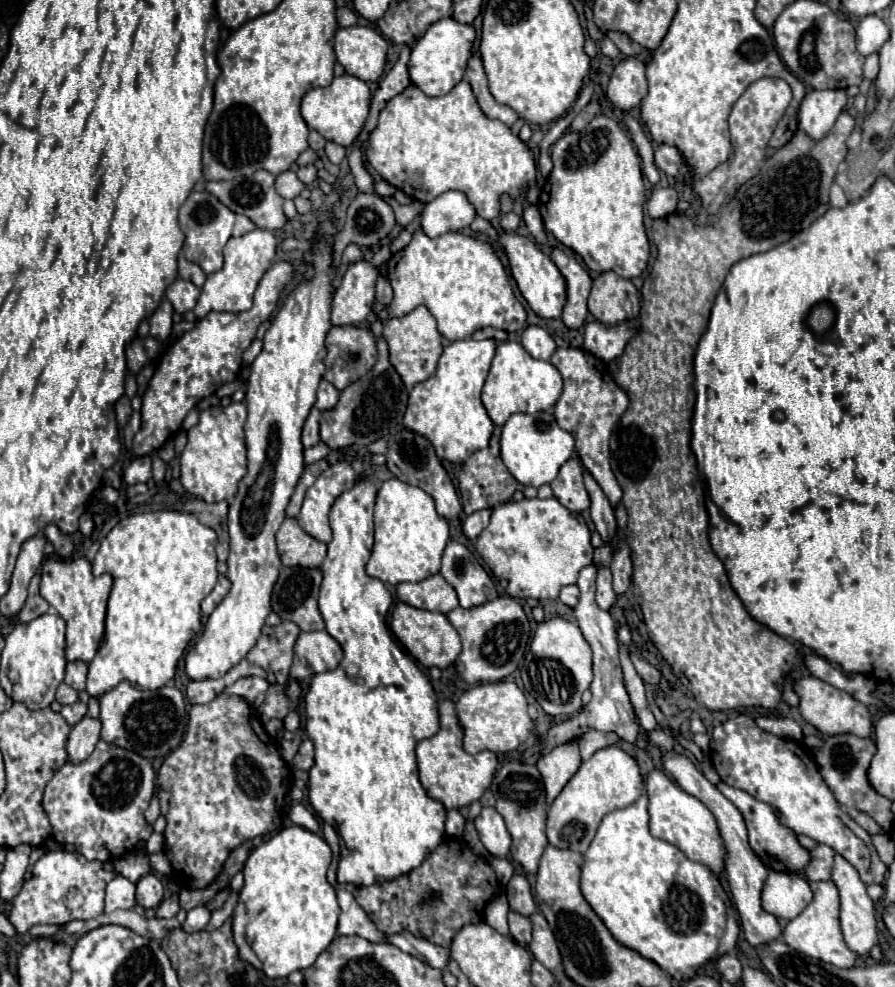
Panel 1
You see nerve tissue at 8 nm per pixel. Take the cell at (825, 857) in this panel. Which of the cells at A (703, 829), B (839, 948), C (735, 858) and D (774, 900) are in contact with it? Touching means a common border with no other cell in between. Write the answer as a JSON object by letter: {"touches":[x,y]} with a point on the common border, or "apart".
{"A":"apart","B":{"touches":[820,881]},"C":"apart","D":{"touches":[805,878]}}

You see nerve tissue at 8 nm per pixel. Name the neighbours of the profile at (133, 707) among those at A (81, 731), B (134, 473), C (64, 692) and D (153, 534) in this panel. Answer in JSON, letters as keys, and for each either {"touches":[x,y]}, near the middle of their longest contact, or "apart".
{"A":{"touches":[100,728]},"B":"apart","C":"apart","D":{"touches":[135,687]}}

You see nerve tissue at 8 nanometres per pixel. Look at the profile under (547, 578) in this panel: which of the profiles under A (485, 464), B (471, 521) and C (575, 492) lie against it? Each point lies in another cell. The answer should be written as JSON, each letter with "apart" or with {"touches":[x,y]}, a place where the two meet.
{"A":{"touches":[501,503]},"B":{"touches":[484,527]},"C":{"touches":[565,506]}}

